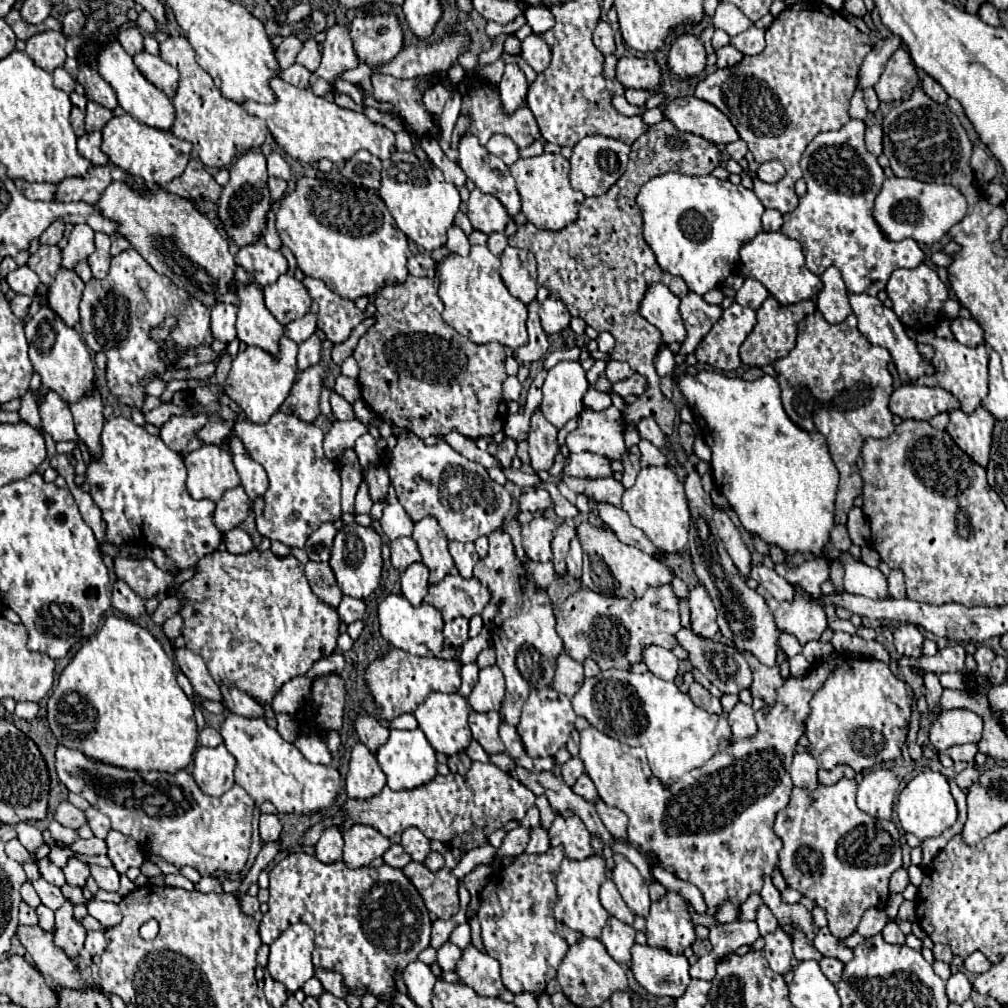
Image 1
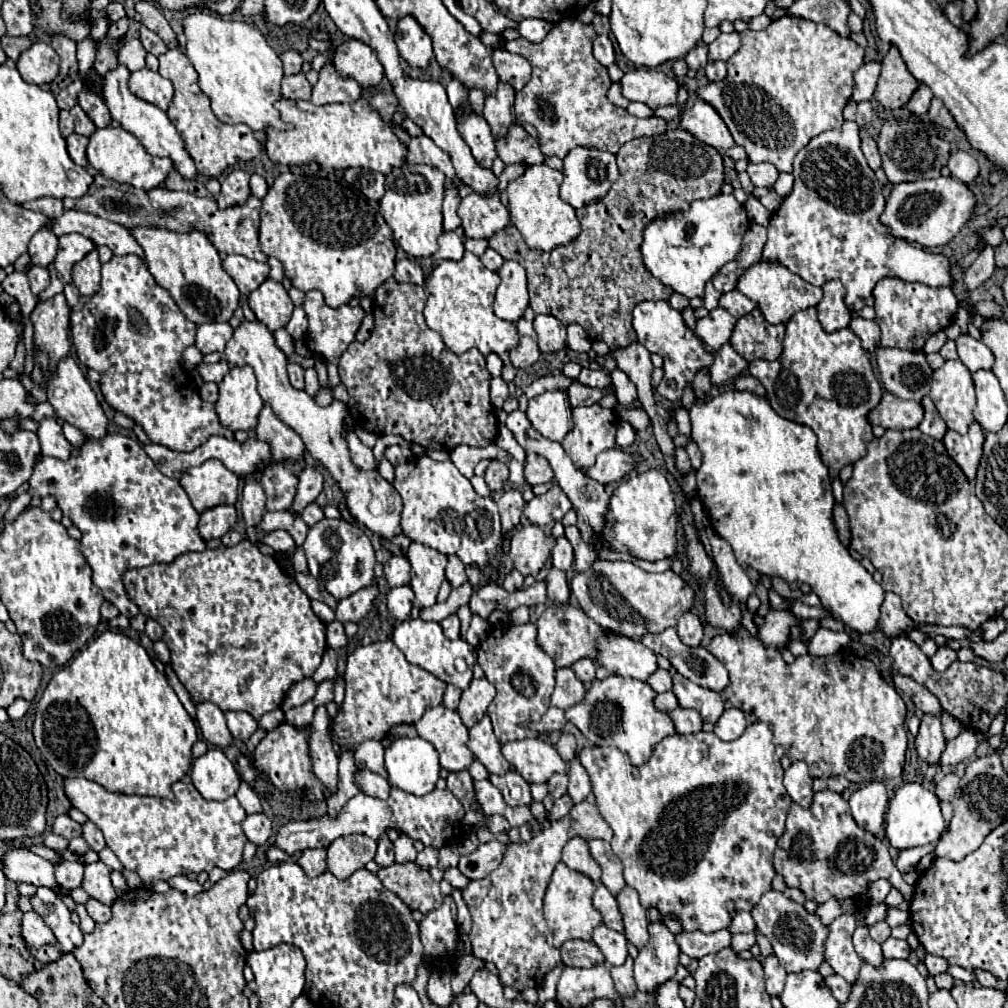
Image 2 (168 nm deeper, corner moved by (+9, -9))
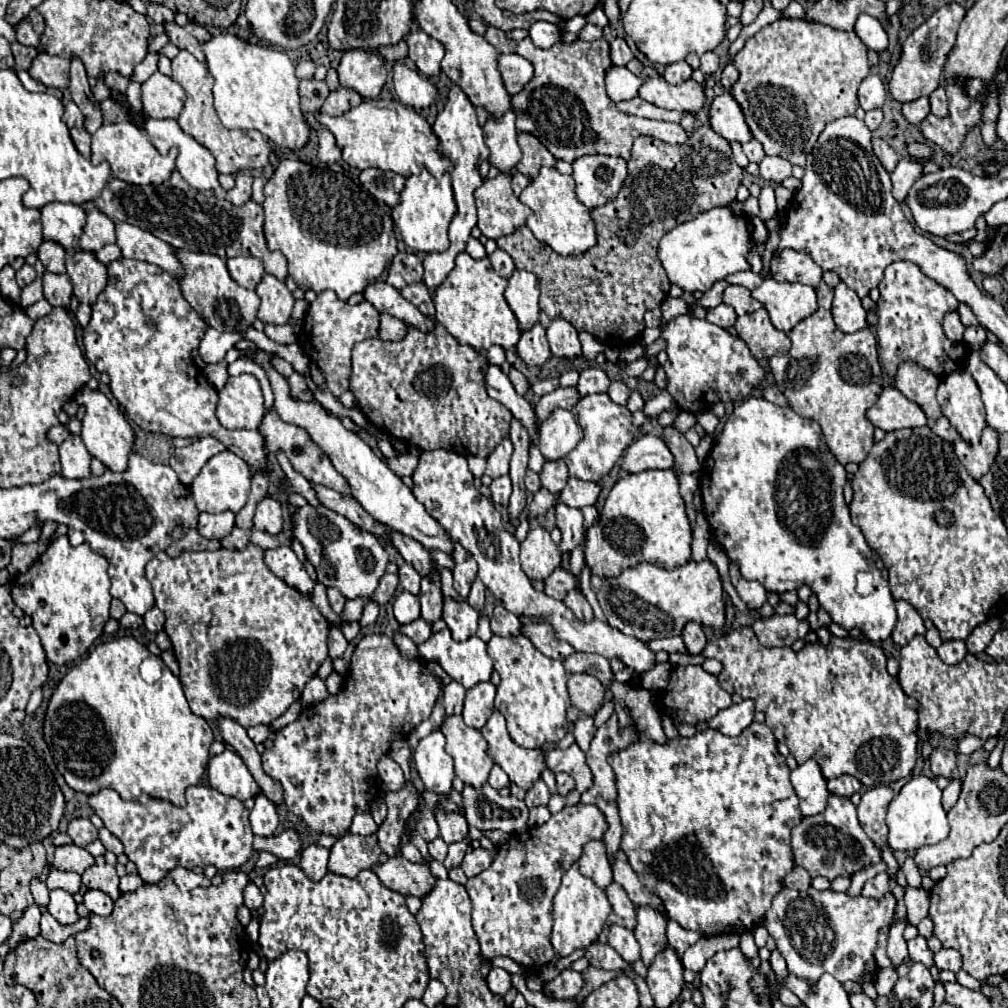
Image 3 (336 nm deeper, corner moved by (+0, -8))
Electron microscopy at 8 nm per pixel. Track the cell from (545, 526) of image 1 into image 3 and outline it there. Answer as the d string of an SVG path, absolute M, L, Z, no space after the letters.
M542 526L530 528L526 540L520 544L520 562L530 580L546 580L560 566L560 552L548 530Z

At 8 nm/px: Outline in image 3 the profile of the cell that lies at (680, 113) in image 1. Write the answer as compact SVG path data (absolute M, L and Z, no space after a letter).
M724 92L722 96L714 98L712 108L710 108L710 124L728 142L736 140L736 142L744 144L752 138L752 132L746 124L744 112L730 92Z

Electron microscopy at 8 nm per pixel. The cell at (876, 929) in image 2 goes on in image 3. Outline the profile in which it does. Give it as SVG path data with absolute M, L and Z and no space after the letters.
M884 930L884 934L880 934L880 946L878 946L878 950L876 950L876 962L878 962L880 968L896 968L896 966L890 962L888 954L886 954L886 938L888 938L888 930Z

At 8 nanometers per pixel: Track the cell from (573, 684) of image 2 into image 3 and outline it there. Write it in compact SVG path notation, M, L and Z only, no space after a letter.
M570 674L568 692L572 706L580 708L584 714L594 716L604 700L604 686L592 674Z

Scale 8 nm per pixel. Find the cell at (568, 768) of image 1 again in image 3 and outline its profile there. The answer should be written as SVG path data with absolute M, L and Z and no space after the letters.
M558 772L556 774L556 788L562 796L566 796L570 790L574 790L574 780L570 774L564 774L564 772Z

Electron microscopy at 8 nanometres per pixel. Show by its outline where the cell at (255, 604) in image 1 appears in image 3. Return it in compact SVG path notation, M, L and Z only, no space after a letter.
M248 544L248 548L244 550L226 550L220 548L216 552L192 552L192 550L184 550L180 552L176 558L168 556L166 552L158 552L146 566L146 578L152 584L152 592L156 598L156 606L164 612L166 616L166 624L164 624L164 632L168 634L176 660L180 664L180 682L184 686L184 694L188 698L190 710L196 716L202 716L206 720L216 720L216 718L232 718L238 724L242 724L244 728L256 726L256 724L270 724L272 720L276 720L278 716L282 716L288 706L292 702L296 702L304 690L304 684L318 672L318 666L324 662L324 658L328 656L328 622L326 618L318 612L318 608L314 606L312 600L304 600L302 594L288 586L284 580L280 580L266 564L264 564L264 550L260 546Z

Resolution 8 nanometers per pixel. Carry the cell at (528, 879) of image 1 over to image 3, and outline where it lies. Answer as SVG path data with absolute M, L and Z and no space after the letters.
M576 804L552 814L546 824L510 836L508 842L498 846L492 864L466 882L474 906L472 926L484 958L508 956L530 974L538 974L544 964L558 960L550 944L552 898L562 874L580 858L584 844L602 840L606 828L604 816L596 806Z

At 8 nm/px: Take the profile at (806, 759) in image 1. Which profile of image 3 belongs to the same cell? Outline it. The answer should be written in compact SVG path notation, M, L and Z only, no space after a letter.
M808 760L790 774L790 782L800 800L802 816L814 816L824 812L826 800L830 796L826 788L826 778L816 760Z

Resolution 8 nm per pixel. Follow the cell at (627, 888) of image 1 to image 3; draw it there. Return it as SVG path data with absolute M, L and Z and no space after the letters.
M650 906L638 908L638 924L636 924L636 940L642 946L642 962L648 968L658 952L662 952L666 942L666 922L668 918Z

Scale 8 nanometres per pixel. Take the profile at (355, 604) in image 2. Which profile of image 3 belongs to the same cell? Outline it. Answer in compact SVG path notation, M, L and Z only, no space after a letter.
M384 574L384 578L380 580L380 584L376 588L376 594L372 594L372 600L378 602L380 606L384 606L394 596L396 586L398 586L398 574Z

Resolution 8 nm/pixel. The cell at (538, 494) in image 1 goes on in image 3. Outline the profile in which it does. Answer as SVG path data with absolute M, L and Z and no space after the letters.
M570 478L566 488L560 492L558 500L568 506L584 508L588 504L596 504L600 490L602 490L602 486L598 482L584 482L580 478Z

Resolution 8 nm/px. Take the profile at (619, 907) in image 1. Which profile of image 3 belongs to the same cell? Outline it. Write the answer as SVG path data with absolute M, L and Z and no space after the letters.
M612 882L608 888L606 888L606 894L608 894L608 900L612 904L612 914L608 916L608 924L620 924L628 930L634 930L636 926L636 906L632 906L632 900L628 898L626 890Z

